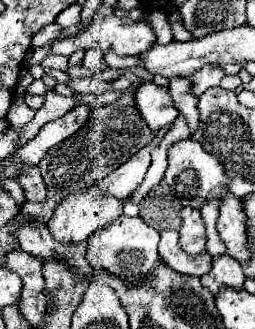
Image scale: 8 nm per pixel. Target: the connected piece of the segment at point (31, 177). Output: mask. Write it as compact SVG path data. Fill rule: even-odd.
M39 167L25 169L25 173L21 173L21 179L17 179L17 181L19 181L19 185L23 185L27 201L43 201L45 199L45 181L39 173Z

